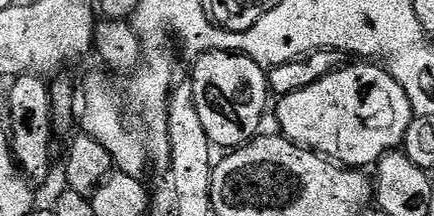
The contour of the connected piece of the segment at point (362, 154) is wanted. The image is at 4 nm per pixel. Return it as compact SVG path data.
M377 63L350 64L337 68L332 74L320 78L320 82L312 82L304 90L296 90L296 94L281 97L278 103L278 124L281 135L293 144L302 148L312 148L315 152L348 168L366 170L377 165L389 152L401 149L404 134L408 134L408 126L414 121L414 111L408 102L408 94L392 74Z

